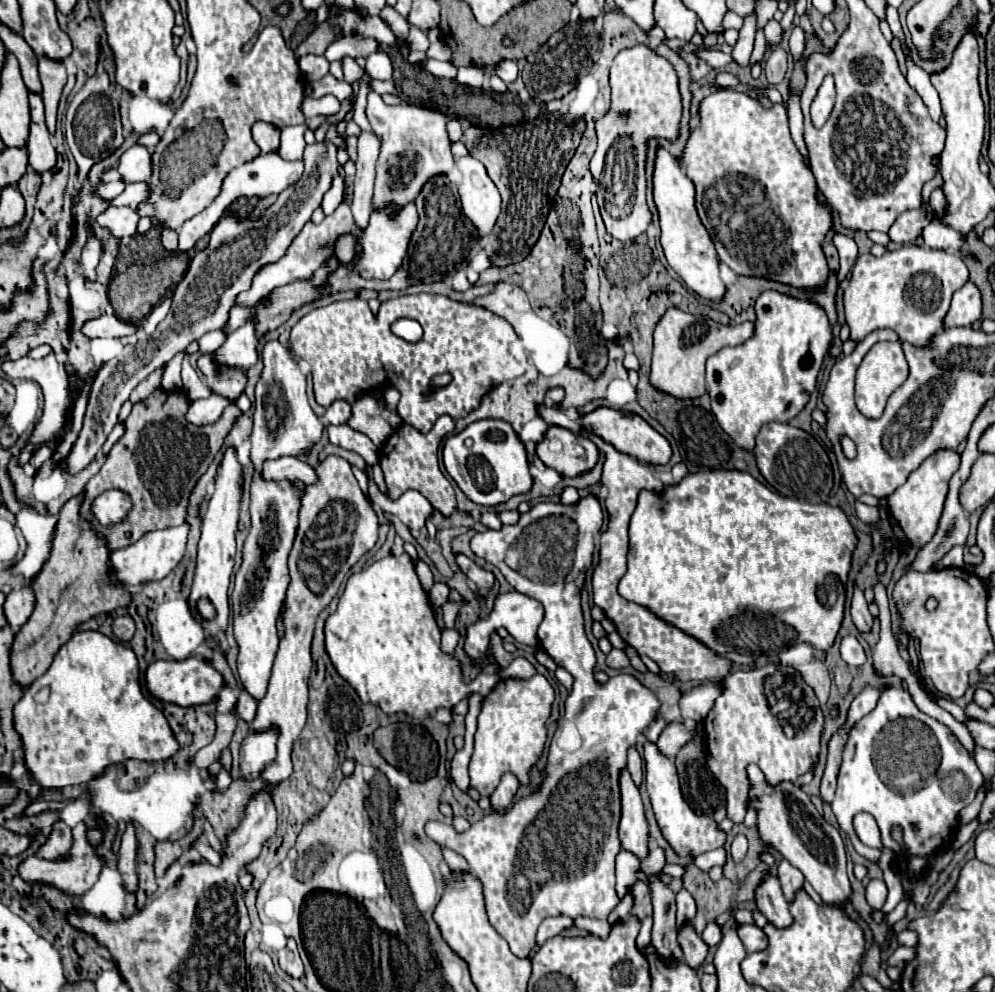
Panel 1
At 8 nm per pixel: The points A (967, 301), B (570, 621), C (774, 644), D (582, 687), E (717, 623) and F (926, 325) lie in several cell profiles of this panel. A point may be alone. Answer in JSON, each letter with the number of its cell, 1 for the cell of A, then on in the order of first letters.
{"A":1,"B":2,"C":3,"D":2,"E":3,"F":4}

